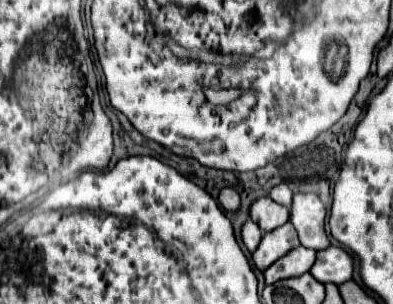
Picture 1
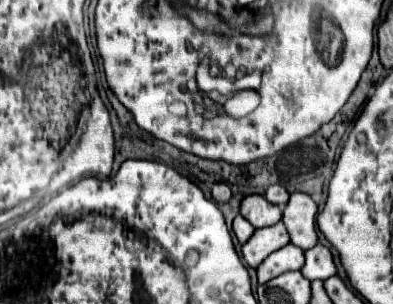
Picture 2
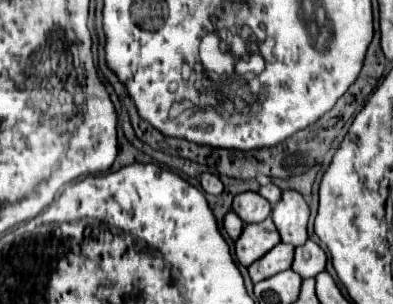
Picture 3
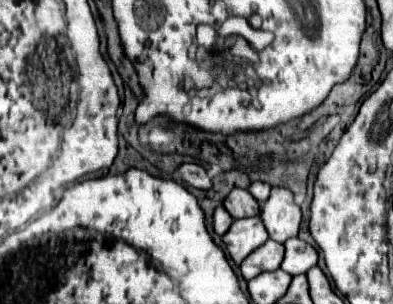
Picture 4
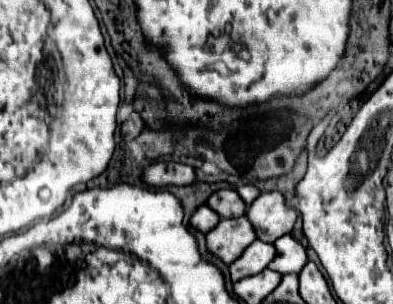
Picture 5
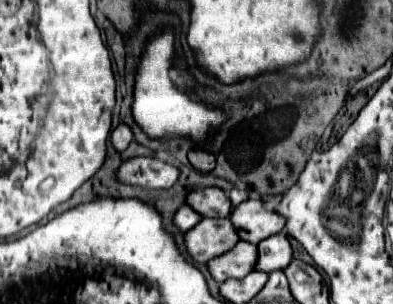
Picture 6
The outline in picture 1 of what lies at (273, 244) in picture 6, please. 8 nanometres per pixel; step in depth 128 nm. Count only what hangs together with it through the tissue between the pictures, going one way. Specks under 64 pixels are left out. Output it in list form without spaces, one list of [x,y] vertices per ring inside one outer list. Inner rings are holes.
[[[330,246],[326,250],[318,252],[316,264],[312,266],[312,276],[320,282],[334,282],[334,284],[344,284],[352,278],[354,270],[354,260],[344,248]]]

